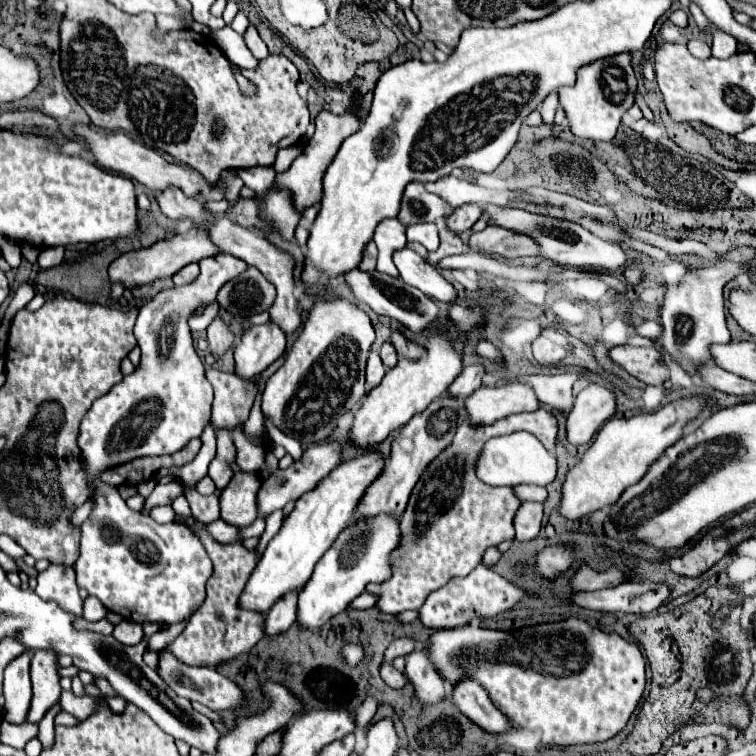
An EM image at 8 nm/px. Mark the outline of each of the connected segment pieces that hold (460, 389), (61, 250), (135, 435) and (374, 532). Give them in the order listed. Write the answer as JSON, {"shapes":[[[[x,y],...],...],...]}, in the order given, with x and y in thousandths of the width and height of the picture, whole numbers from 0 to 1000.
{"shapes":[[[[624,481],[616,484],[614,492],[598,505],[598,511],[593,513],[595,524],[622,524],[630,513],[638,511],[638,500],[640,500],[643,484],[640,481]]],[[[61,327],[53,332],[49,349],[54,356],[62,357],[81,351],[85,347],[86,327]]],[[[294,333],[291,339],[270,341],[265,344],[265,362],[251,376],[214,384],[185,407],[185,415],[177,431],[177,444],[188,463],[185,484],[180,487],[177,495],[164,497],[164,503],[153,508],[143,521],[132,524],[106,561],[103,587],[116,622],[119,622],[119,614],[161,614],[185,603],[225,602],[243,593],[255,579],[266,577],[272,558],[279,554],[283,516],[270,497],[270,481],[265,479],[254,458],[249,421],[265,405],[278,402],[286,394],[286,386],[294,381],[294,376],[299,376],[307,365],[315,365],[317,360],[323,360],[323,354],[325,349],[317,341],[299,333]]],[[[500,680],[487,683],[481,688],[471,688],[450,704],[442,714],[439,725],[423,738],[415,751],[413,765],[405,770],[397,791],[394,791],[394,823],[399,831],[423,831],[439,815],[455,810],[460,799],[481,786],[487,772],[505,772],[519,762],[516,733],[529,722],[529,685],[521,680]]]]}

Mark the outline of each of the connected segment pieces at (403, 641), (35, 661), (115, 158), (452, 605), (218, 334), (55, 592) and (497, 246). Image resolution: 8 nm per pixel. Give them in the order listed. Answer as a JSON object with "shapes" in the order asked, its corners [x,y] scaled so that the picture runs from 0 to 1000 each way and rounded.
{"shapes":[[[[533,843],[521,847],[508,862],[508,870],[521,873],[529,868],[537,868],[549,857],[549,851],[545,844]]],[[[45,860],[40,873],[40,897],[42,897],[42,937],[37,942],[37,955],[53,955],[56,947],[77,929],[79,923],[79,892],[77,892],[77,868],[66,860]]],[[[101,167],[98,175],[101,175],[101,180],[106,180],[114,188],[114,193],[122,198],[124,209],[138,222],[151,225],[151,228],[161,228],[164,233],[172,233],[172,235],[183,238],[185,243],[190,243],[201,254],[217,254],[220,249],[235,249],[249,262],[262,262],[265,257],[270,257],[270,243],[265,238],[259,238],[259,225],[254,225],[251,220],[243,220],[243,217],[233,217],[233,214],[225,217],[209,201],[204,201],[201,196],[188,193],[185,188],[169,183],[161,175],[153,175],[153,177],[151,175],[130,177],[130,175],[122,175],[114,167]]],[[[635,746],[632,751],[624,754],[619,765],[595,767],[587,778],[571,783],[569,791],[561,796],[561,802],[556,804],[556,820],[566,831],[606,831],[606,828],[616,828],[624,820],[638,820],[664,812],[693,791],[698,791],[696,783],[675,772],[669,765],[664,765],[646,749]]],[[[286,418],[275,431],[275,455],[278,455],[278,463],[288,471],[296,468],[310,455],[310,442],[304,439],[304,434],[296,429],[291,418]]],[[[63,749],[61,757],[50,759],[50,775],[45,783],[56,794],[69,794],[74,796],[82,807],[108,815],[108,791],[103,786],[103,775],[98,767],[98,754],[95,751],[79,751],[79,749]]],[[[643,299],[638,307],[627,307],[619,317],[619,328],[632,328],[635,336],[661,336],[667,341],[712,339],[704,317],[656,299]]]]}

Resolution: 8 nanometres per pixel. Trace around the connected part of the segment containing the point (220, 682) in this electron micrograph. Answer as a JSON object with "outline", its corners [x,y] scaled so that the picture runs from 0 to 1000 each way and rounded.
{"outline":[[[225,862],[209,865],[209,886],[206,889],[235,921],[259,926],[259,929],[275,934],[278,939],[286,939],[286,942],[304,939],[304,937],[320,934],[320,929],[323,929],[323,918],[317,918],[317,910],[312,910],[312,905],[307,905],[307,899],[288,892],[278,881],[246,881],[238,873],[233,873],[233,868]]]}

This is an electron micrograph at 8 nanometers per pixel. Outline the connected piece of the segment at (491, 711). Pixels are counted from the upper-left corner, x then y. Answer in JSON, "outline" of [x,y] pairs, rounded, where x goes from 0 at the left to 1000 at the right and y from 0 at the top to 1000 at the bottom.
{"outline":[[[611,897],[608,902],[603,902],[595,913],[595,921],[624,955],[635,958],[635,963],[651,971],[669,968],[672,950],[661,939],[656,939],[646,915],[627,897]]]}

